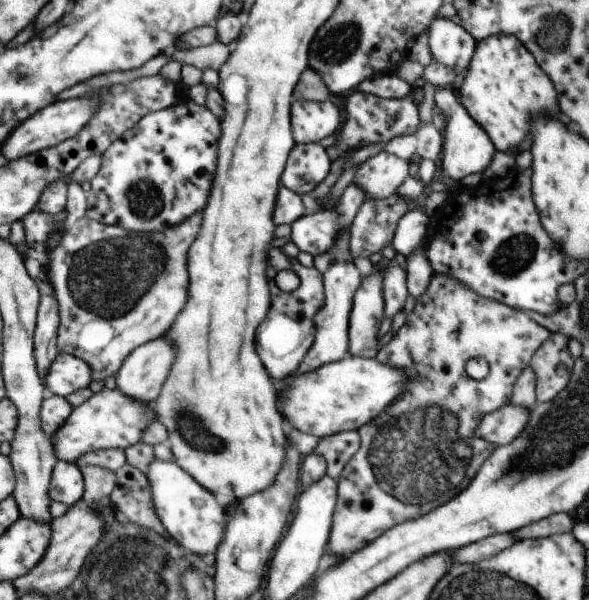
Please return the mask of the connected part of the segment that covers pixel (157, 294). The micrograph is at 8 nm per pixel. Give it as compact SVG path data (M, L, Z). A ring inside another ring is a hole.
M200 212L190 222L170 226L168 230L139 233L87 216L67 230L58 248L45 255L45 277L54 284L60 302L59 347L90 362L96 381L106 382L110 376L116 376L136 349L173 329L178 314L190 300L188 252L202 230L202 220L204 214Z

